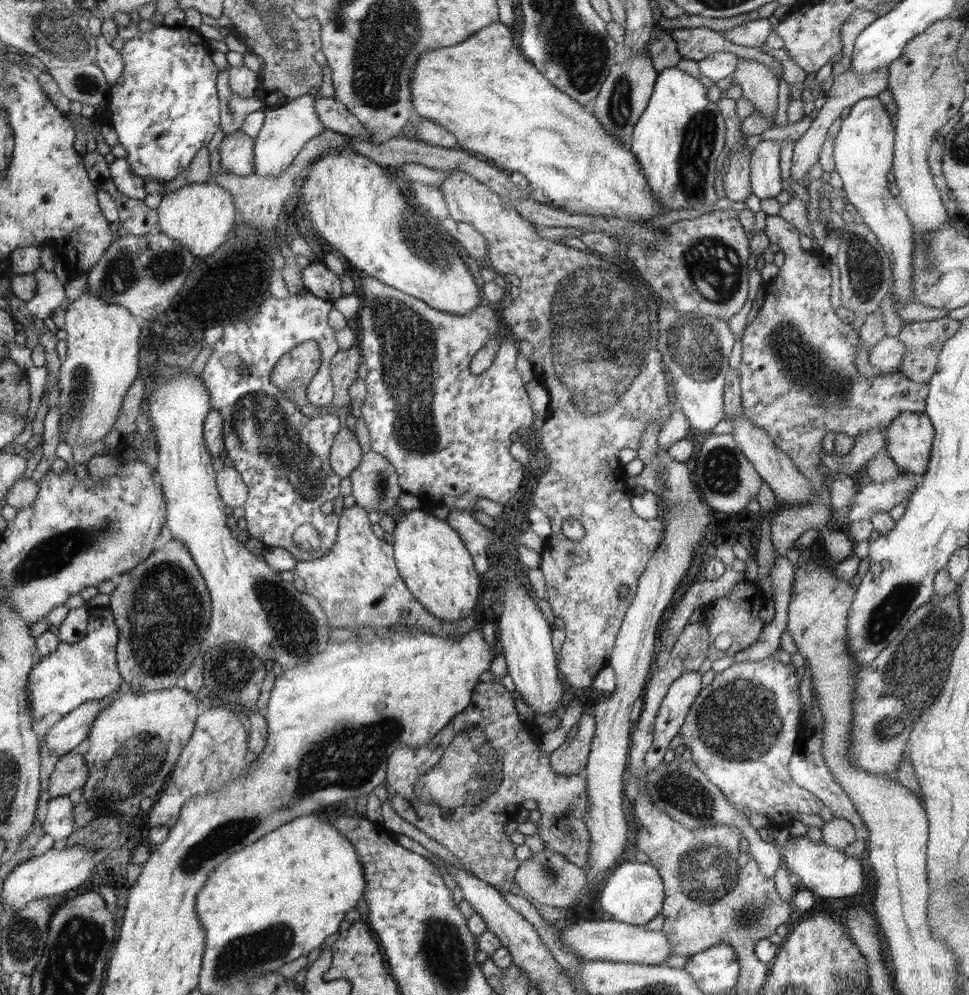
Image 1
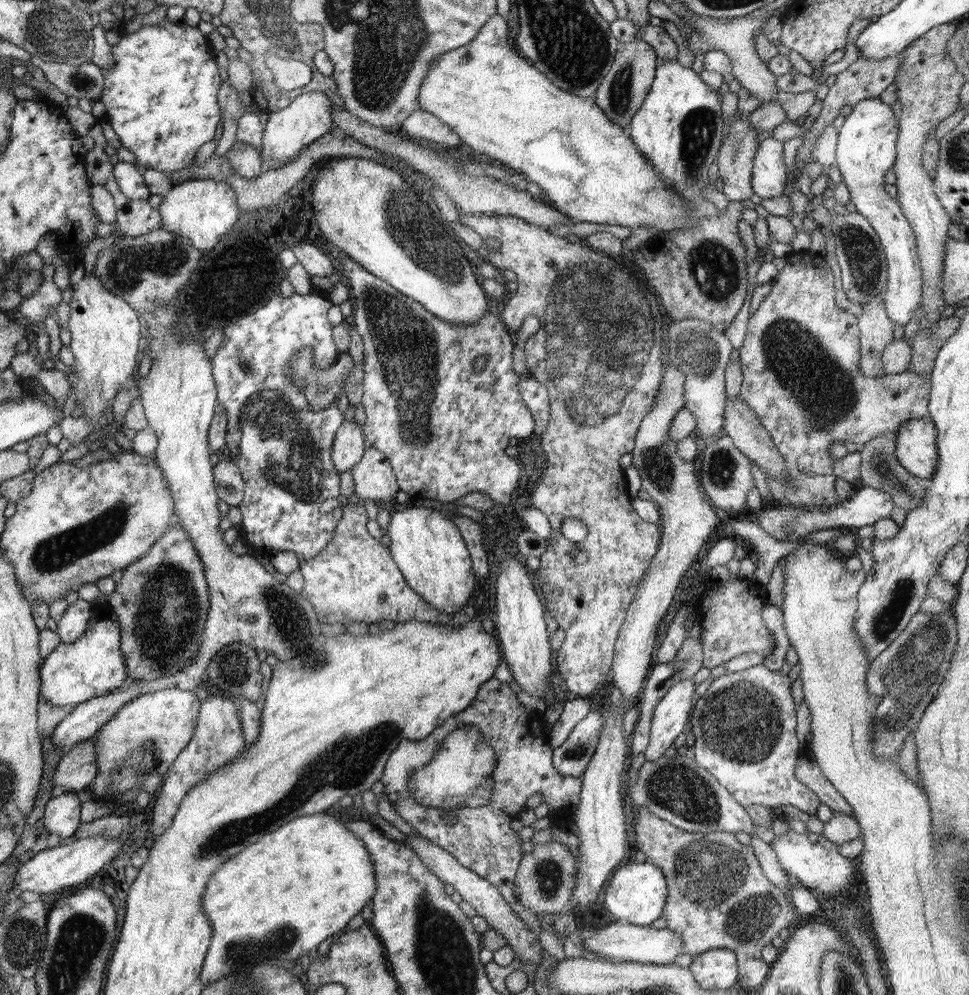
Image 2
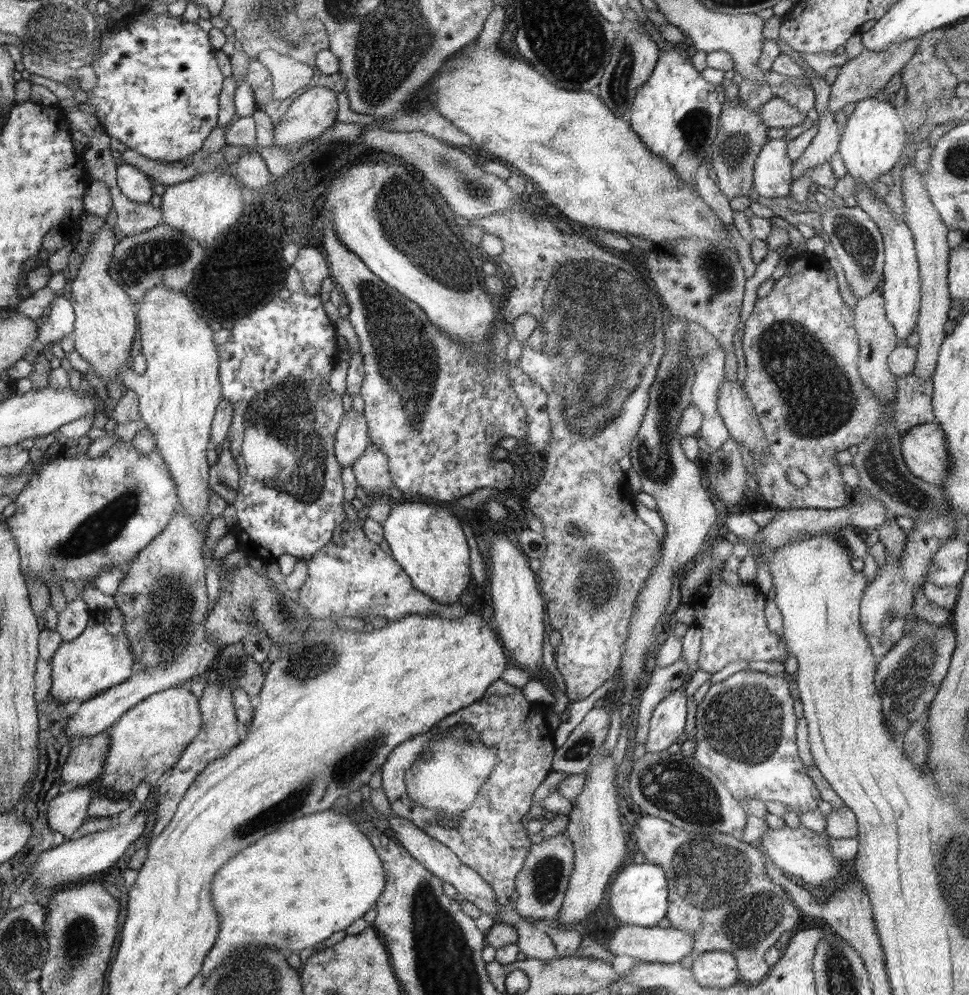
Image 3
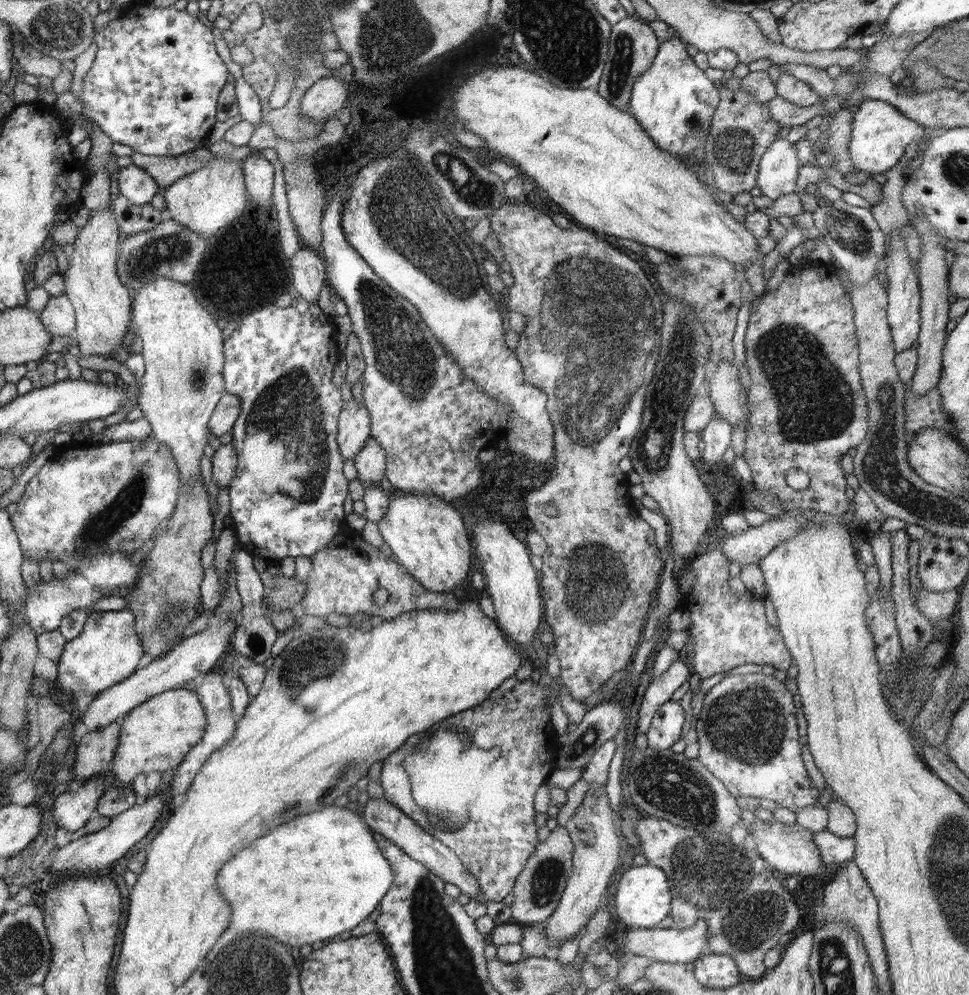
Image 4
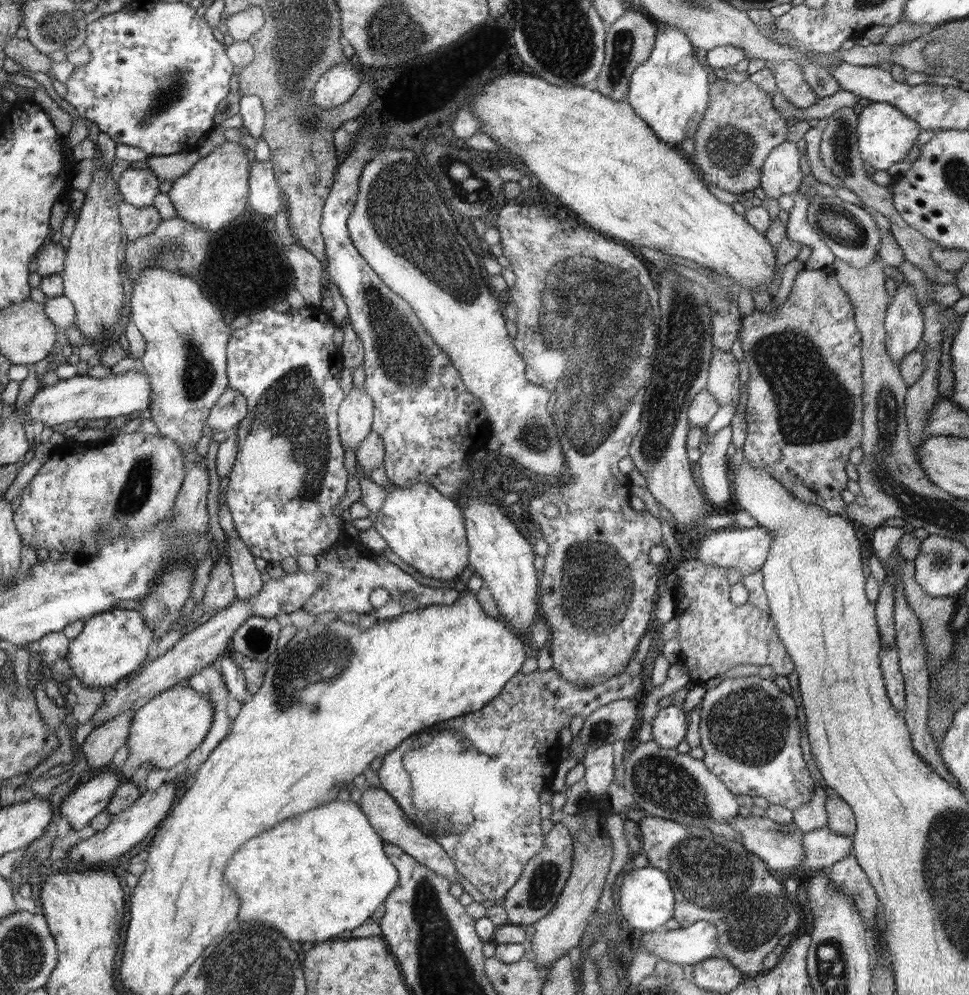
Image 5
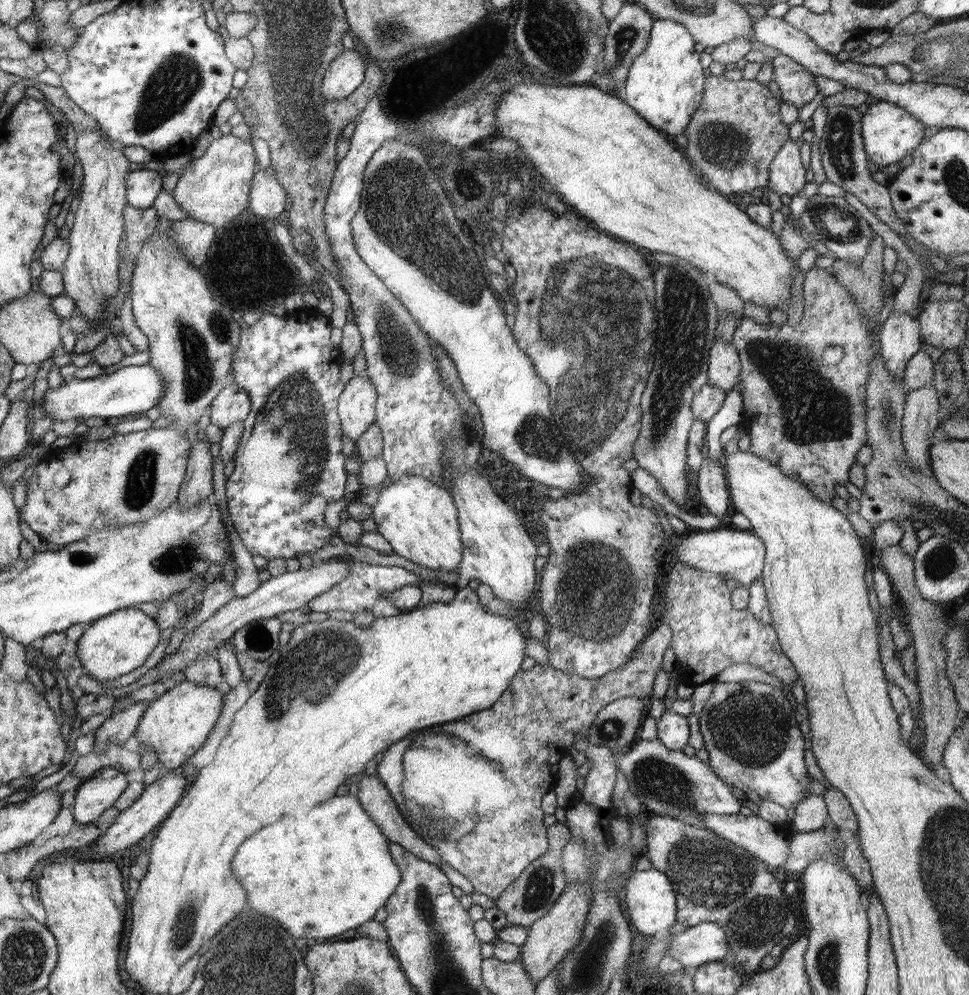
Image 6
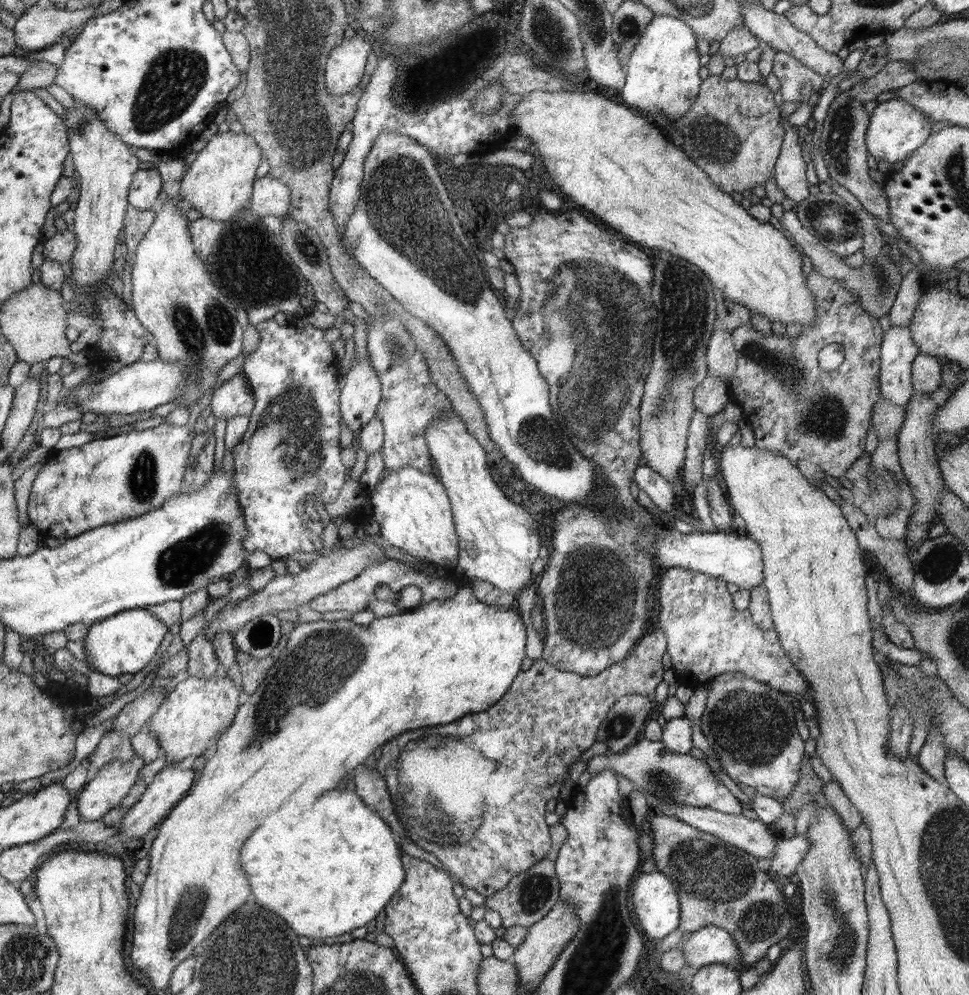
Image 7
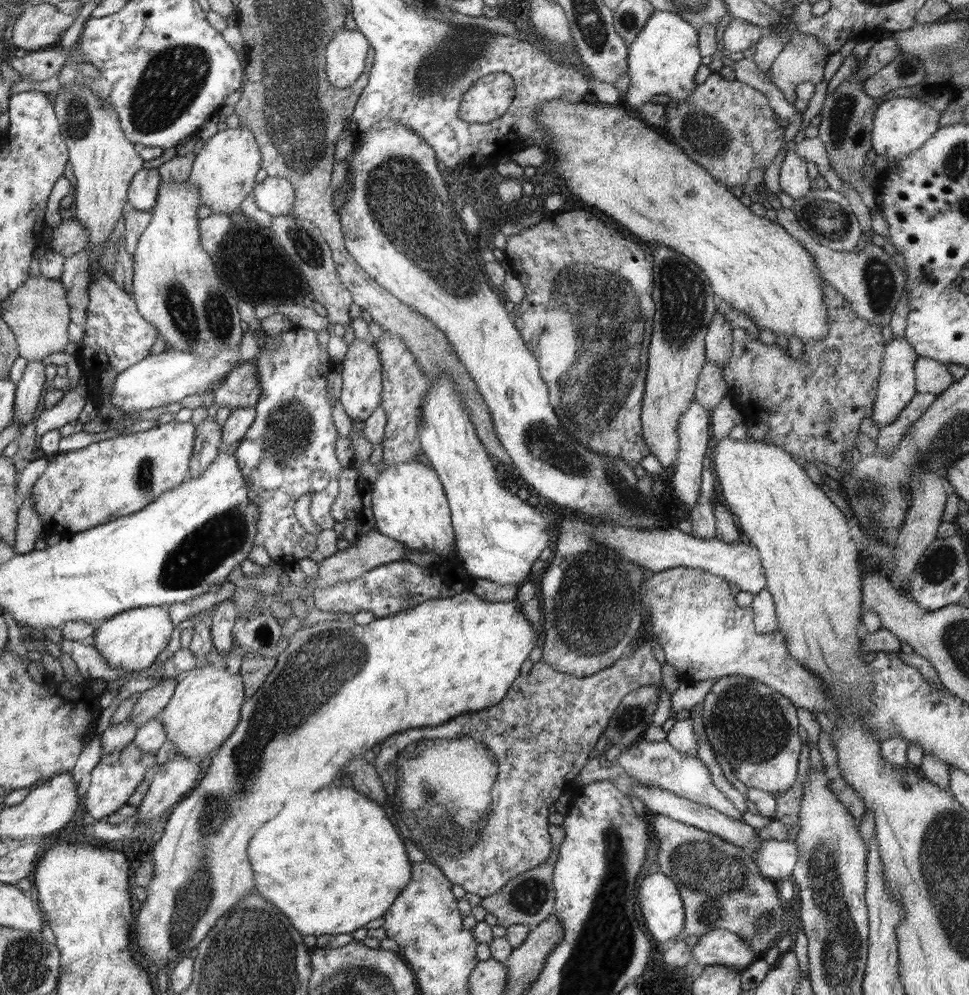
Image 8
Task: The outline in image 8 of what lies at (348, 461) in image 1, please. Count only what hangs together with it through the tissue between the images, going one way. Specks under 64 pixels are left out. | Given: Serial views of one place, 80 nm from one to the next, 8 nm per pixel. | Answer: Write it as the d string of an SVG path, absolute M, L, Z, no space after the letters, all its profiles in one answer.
M370 337L365 340L355 339L348 345L348 352L340 364L344 381L341 390L342 406L349 419L360 426L382 406L383 364L380 363L380 354L376 351L376 342Z

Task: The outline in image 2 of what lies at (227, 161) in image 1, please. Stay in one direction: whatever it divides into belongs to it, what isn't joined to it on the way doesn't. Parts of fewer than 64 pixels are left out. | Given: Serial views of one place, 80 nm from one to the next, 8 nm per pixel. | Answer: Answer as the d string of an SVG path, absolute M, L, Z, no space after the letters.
M234 142L225 156L235 172L244 178L256 178L264 171L261 151L250 144Z

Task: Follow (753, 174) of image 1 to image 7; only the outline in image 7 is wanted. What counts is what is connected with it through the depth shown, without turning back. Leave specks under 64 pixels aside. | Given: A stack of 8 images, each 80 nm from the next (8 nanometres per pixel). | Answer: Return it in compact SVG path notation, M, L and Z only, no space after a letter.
M798 126L787 128L782 148L773 168L776 186L784 192L787 198L796 203L804 200L809 194L806 179L806 162L802 157L802 146L799 144Z

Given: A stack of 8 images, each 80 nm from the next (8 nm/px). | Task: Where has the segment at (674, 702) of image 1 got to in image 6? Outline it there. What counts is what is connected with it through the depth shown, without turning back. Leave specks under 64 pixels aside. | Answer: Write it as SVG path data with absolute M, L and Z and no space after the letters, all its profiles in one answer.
M666 711L657 719L657 739L670 750L682 751L688 742L689 728L685 716Z

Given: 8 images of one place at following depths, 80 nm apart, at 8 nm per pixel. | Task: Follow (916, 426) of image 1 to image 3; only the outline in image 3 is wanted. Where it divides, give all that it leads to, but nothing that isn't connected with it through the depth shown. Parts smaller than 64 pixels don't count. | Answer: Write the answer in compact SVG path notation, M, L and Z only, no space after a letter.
M936 422L908 429L901 438L901 453L910 473L923 482L940 486L950 470L946 441Z

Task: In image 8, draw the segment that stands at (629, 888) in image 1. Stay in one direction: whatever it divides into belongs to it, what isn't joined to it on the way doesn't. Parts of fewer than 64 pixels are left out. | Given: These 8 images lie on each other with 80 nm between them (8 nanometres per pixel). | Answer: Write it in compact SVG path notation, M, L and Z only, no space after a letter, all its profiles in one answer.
M650 874L640 882L640 910L650 936L671 943L684 928L684 903L676 884L666 874Z

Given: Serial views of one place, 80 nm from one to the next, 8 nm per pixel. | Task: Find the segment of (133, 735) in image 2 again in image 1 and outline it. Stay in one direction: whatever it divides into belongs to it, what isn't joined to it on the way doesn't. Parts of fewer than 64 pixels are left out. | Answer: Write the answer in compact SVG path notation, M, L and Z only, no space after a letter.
M172 687L168 690L145 691L144 694L114 694L109 705L102 709L91 724L88 736L81 747L88 767L86 784L81 788L86 803L90 800L96 810L124 813L132 820L138 814L142 798L156 799L168 774L183 752L198 722L201 706L199 695Z

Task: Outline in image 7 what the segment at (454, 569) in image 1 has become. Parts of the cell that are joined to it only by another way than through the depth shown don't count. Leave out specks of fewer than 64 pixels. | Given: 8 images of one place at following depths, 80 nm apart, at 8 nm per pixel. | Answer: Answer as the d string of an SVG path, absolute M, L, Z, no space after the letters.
M405 466L400 471L386 473L382 481L369 493L373 508L370 518L378 522L380 535L386 538L392 546L417 560L425 560L432 565L438 564L438 566L447 568L456 566L459 557L459 538L456 534L453 508L446 489L435 474L420 471L414 466Z

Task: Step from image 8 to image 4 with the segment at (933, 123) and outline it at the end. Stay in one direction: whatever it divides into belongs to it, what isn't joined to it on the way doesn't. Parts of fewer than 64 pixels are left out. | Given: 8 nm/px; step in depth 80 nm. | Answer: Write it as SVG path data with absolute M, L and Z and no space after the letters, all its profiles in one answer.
M864 99L858 111L853 116L848 144L849 157L853 166L868 174L888 172L902 158L906 147L918 141L924 133L930 132L928 128L908 118L895 106L878 99Z

